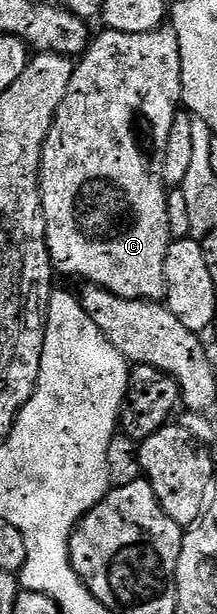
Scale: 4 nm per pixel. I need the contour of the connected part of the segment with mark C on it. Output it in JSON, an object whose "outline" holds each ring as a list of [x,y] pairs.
{"outline":[[[161,26],[154,32],[142,34],[126,34],[111,30],[101,31],[101,36],[91,41],[84,55],[75,61],[70,78],[70,86],[66,90],[66,98],[62,98],[62,106],[58,106],[56,117],[52,120],[50,134],[44,143],[40,159],[40,209],[44,212],[46,222],[46,242],[48,253],[52,259],[52,267],[64,276],[77,276],[85,285],[96,284],[105,288],[110,294],[121,296],[127,300],[159,301],[165,295],[164,271],[166,270],[166,254],[170,237],[166,222],[166,206],[168,192],[162,178],[162,166],[166,154],[166,138],[170,138],[168,124],[174,126],[176,113],[182,108],[182,58],[178,46],[178,34],[171,26]]]}

